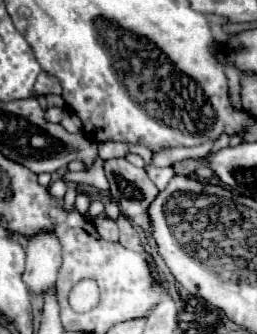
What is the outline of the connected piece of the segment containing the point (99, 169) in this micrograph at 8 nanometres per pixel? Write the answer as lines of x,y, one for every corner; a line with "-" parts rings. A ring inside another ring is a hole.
97,160
93,168
89,168
87,172
81,170
81,172
65,172
61,176
61,180
65,182
79,182
79,184
91,184
99,190
107,190
107,178
103,174
103,160

